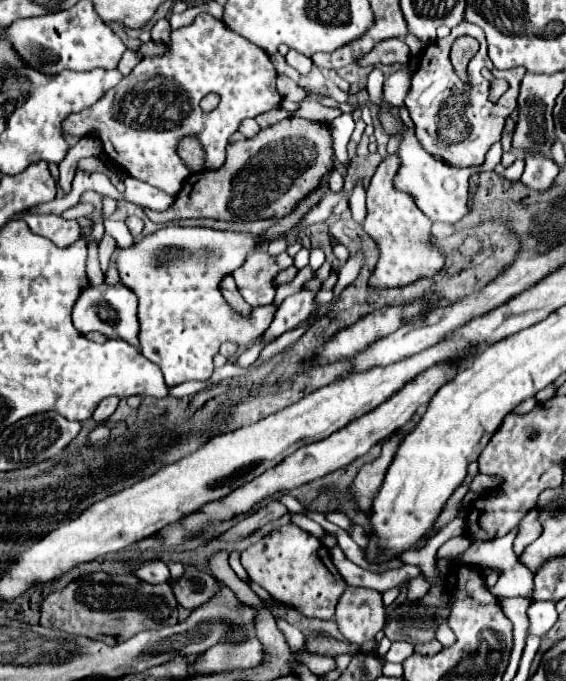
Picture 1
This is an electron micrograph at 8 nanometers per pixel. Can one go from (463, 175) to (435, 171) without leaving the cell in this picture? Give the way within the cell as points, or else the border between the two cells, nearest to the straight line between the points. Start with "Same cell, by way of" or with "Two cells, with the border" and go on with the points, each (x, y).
Same cell, by way of (449, 173)

